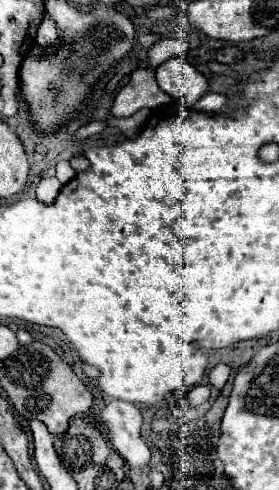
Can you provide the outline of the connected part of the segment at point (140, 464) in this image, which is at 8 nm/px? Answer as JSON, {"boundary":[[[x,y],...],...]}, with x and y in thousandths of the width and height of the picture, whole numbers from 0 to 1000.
{"boundary":[[[405,816],[398,824],[384,824],[355,841],[348,861],[362,865],[362,873],[384,878],[405,914],[448,935],[448,943],[455,943],[455,951],[470,959],[520,959],[541,947],[541,918],[534,918],[534,910],[505,894],[505,841],[491,837],[484,824],[441,820],[441,816]]]}

